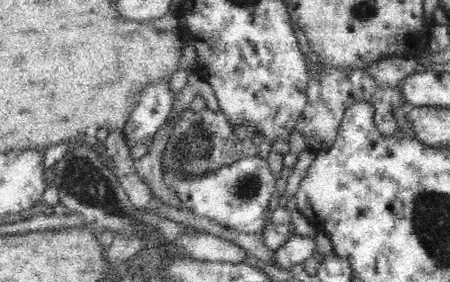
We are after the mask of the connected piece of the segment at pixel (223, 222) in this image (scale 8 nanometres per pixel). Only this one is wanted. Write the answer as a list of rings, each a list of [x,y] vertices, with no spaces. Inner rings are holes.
[[[164,152],[159,157],[164,184],[176,195],[180,209],[242,234],[260,233],[267,226],[270,218],[269,191],[277,185],[277,181],[266,159],[251,154],[211,171],[184,173],[164,163]]]

